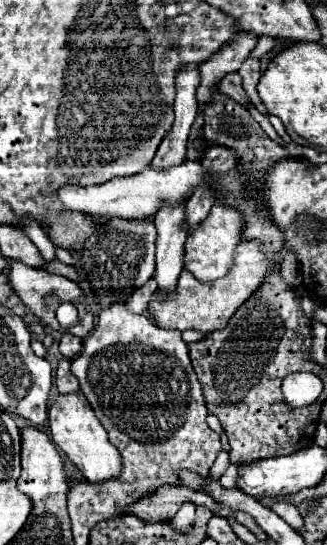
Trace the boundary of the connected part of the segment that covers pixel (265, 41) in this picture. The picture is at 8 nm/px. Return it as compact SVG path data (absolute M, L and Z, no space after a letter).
M265 35L265 37L259 37L259 43L257 43L257 47L251 51L251 57L261 59L261 57L273 47L273 43L275 43L275 41L273 41L271 37L267 37L267 35Z

